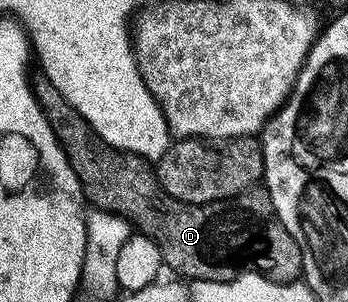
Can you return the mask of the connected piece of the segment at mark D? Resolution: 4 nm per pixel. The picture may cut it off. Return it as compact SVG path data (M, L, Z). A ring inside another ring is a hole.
M34 73L31 85L41 111L47 116L47 124L51 124L51 132L55 132L55 140L59 140L79 180L84 197L88 201L90 198L94 207L124 216L140 233L156 239L166 267L169 265L186 274L181 275L186 279L198 282L222 281L221 262L225 266L234 262L241 266L237 268L248 268L273 282L296 282L302 277L299 244L291 232L283 228L264 189L254 188L234 198L205 202L202 206L171 198L157 185L154 167L146 159L112 150L104 144L93 146L95 135L87 120L83 120L81 113L61 95L59 88L49 83L46 74ZM221 222L229 226L222 234Z

